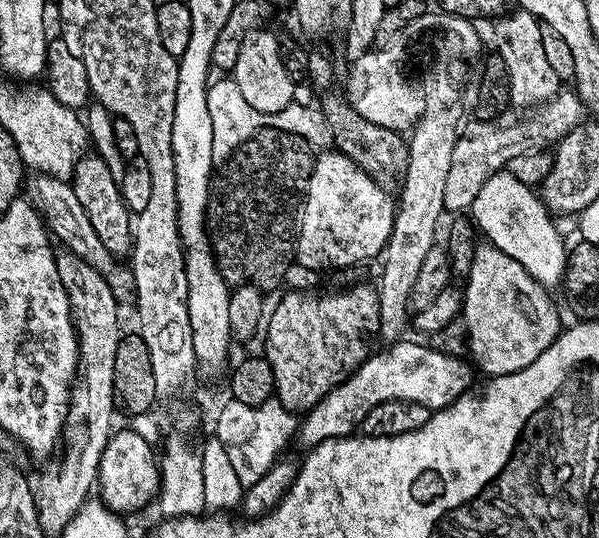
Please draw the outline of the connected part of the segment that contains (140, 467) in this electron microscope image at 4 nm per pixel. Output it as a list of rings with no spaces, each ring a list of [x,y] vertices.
[[[131,429],[117,430],[108,440],[100,462],[98,495],[111,511],[136,511],[157,498],[160,490],[160,463],[157,448]]]

